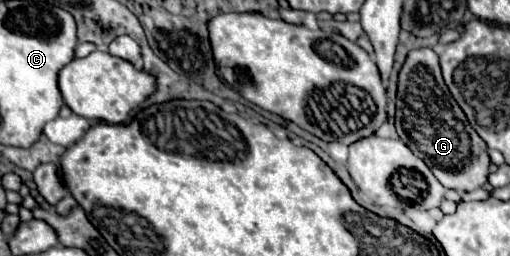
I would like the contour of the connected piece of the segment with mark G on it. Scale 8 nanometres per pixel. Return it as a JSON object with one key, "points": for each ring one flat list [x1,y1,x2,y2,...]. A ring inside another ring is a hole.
{"points":[[413,49,399,71,395,125,401,141,433,171,437,181,455,191,475,191,487,183,487,143,469,125,465,113,443,83,439,57,433,49]]}

